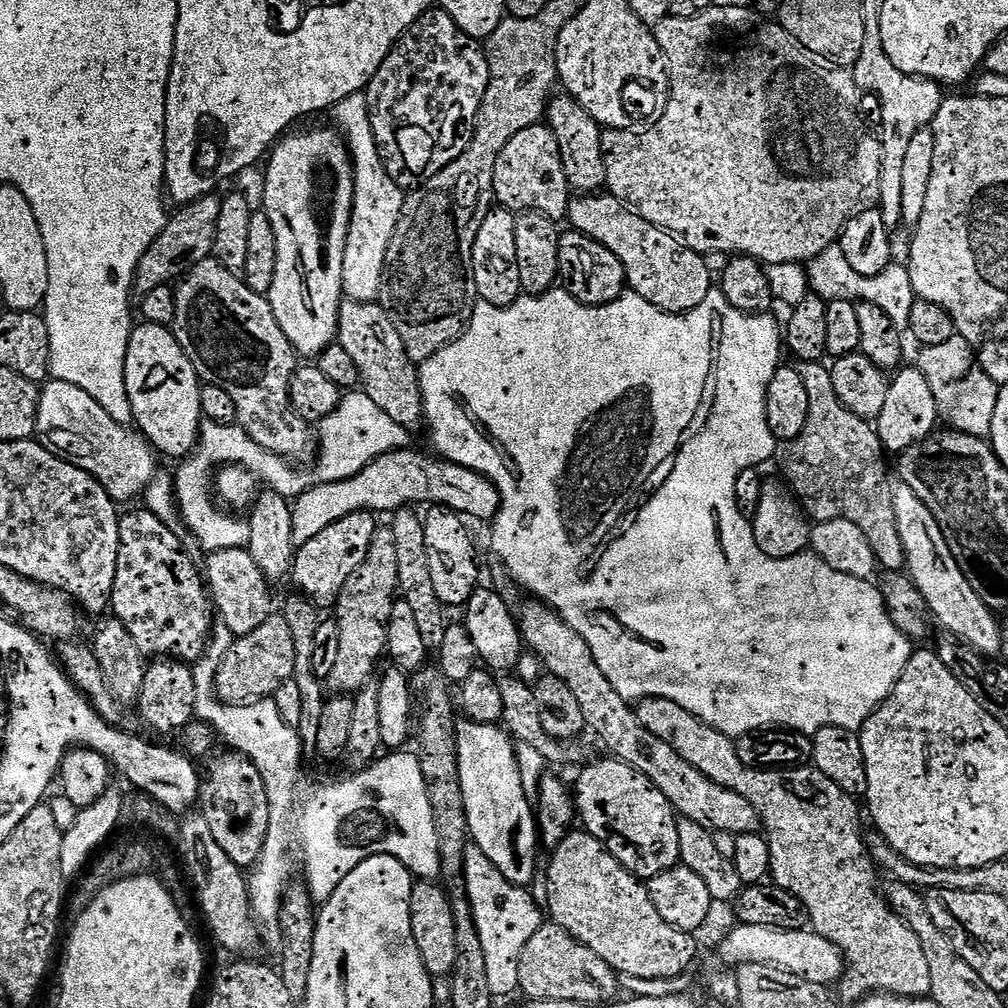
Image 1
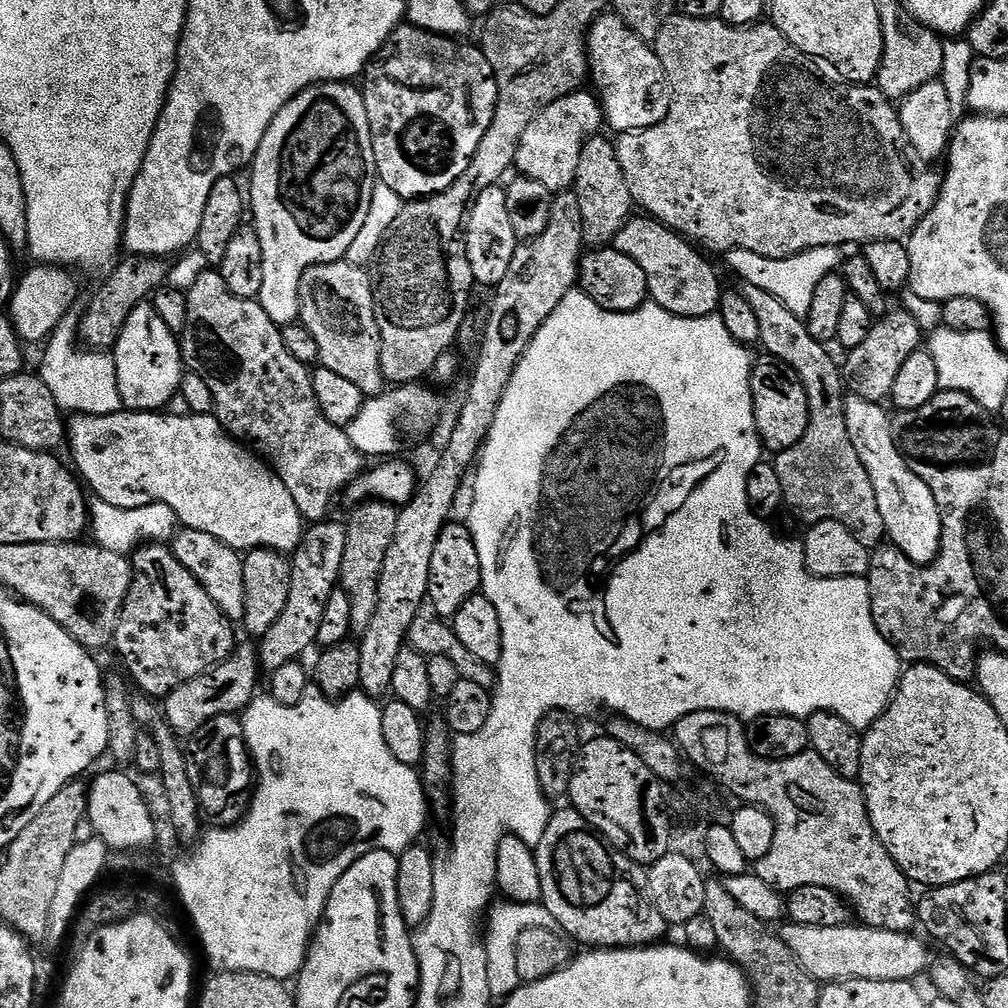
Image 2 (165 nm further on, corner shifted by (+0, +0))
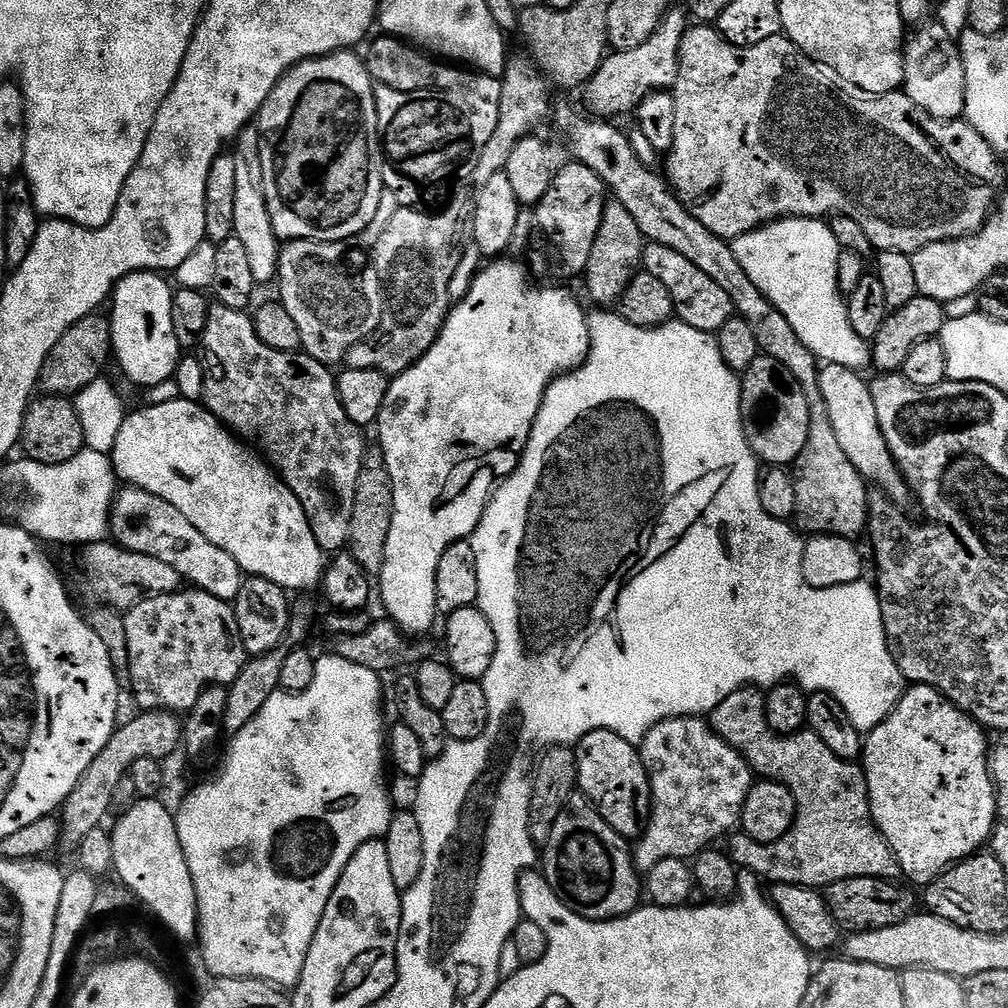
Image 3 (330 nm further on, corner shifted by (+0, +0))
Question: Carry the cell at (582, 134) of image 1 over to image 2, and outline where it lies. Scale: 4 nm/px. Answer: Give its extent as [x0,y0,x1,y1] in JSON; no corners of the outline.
[574,134,634,250]

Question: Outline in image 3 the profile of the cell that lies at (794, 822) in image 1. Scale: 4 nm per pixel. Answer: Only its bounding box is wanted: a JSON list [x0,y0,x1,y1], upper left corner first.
[710,686,900,890]

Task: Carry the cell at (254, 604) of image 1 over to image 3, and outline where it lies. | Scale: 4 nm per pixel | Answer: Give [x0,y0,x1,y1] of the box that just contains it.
[110,486,245,601]

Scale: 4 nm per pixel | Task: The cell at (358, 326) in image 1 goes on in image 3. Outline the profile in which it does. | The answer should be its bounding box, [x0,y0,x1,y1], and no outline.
[279,240,384,366]

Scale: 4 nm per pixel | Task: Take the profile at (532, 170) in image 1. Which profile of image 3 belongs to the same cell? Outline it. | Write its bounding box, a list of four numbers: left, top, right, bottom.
[583,7,690,118]

